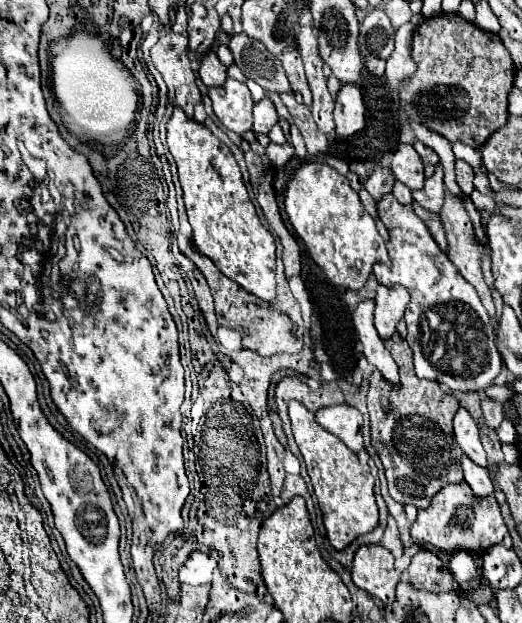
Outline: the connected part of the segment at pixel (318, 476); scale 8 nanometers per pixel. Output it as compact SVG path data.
M289 402L289 418L293 428L293 438L305 458L307 472L313 484L313 490L323 512L323 524L327 528L327 538L333 548L347 548L357 536L369 534L379 524L379 510L373 496L373 476L369 466L359 462L357 454L351 452L337 436L323 430L315 414L311 414L301 402Z

